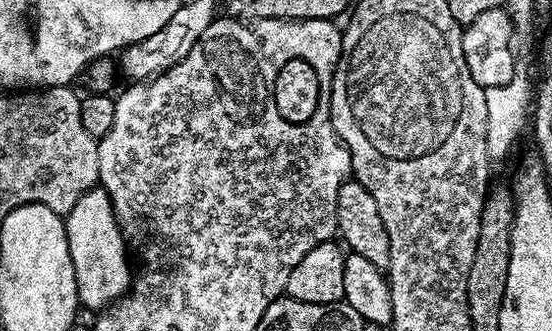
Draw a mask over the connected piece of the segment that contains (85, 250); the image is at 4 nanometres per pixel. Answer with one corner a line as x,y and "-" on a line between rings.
102,188
86,191
74,204
64,224
70,244
70,260
74,264
76,287
81,307
99,312
117,302
128,293
134,270
128,267
130,246
120,226
110,196

